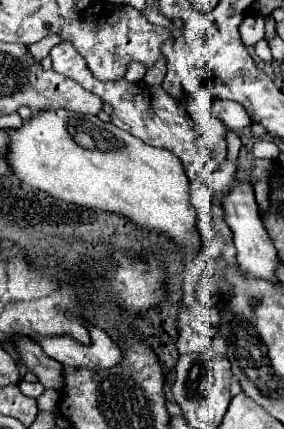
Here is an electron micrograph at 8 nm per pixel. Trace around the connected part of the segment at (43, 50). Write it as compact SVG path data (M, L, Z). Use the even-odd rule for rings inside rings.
M45 36L43 40L31 44L31 46L29 46L29 52L33 54L33 58L35 58L37 62L41 62L41 60L49 54L49 50L51 50L55 44L59 44L59 42L61 42L59 36Z

